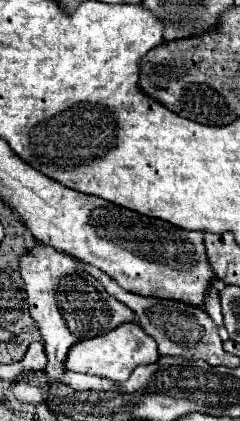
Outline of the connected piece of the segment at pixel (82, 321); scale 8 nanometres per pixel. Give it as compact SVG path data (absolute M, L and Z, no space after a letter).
M36 243L32 249L20 255L20 275L28 293L28 311L44 339L48 355L46 373L52 383L62 379L64 359L74 343L84 341L86 337L108 333L128 321L138 323L132 309L108 295L104 285L98 279L92 279L92 275L88 275L88 271L84 271L84 267L74 257L60 253L44 243Z

